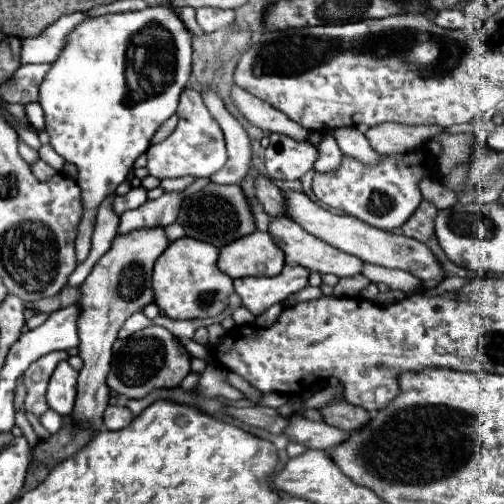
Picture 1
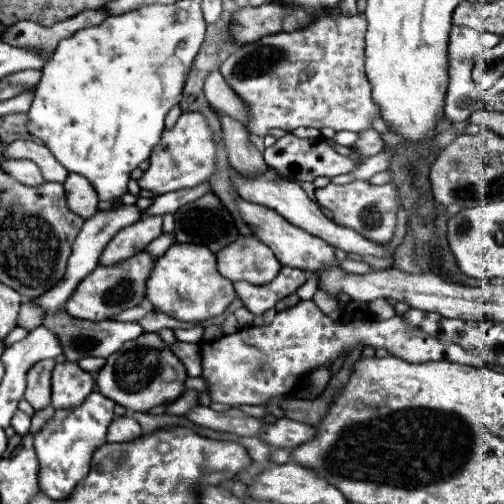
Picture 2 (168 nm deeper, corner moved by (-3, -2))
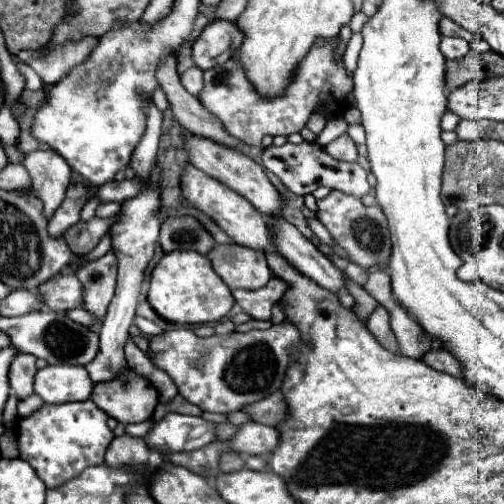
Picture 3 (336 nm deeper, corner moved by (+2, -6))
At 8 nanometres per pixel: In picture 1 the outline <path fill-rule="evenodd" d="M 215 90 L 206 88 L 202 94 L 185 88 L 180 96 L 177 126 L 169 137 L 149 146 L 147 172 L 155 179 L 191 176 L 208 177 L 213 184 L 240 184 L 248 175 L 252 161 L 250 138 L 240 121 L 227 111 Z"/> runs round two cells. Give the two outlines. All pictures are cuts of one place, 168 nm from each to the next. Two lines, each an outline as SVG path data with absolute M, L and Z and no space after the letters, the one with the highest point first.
M185 88L180 96L176 117L178 122L173 133L170 133L164 141L149 146L146 152L148 174L159 181L189 175L196 178L211 177L224 167L228 152L221 127L206 108L202 94L194 89Z
M206 88L202 92L202 101L221 127L228 152L228 159L224 167L209 177L210 183L240 184L250 170L252 141L240 121L227 111L224 102L215 90Z

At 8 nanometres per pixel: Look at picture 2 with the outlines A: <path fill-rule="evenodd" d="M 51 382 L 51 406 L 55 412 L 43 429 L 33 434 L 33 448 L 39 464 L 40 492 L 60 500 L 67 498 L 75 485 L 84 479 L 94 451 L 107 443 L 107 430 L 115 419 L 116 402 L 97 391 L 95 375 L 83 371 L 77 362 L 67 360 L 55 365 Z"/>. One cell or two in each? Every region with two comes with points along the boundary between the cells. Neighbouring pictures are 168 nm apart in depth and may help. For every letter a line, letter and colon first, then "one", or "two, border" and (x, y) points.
A: two, border (95, 389), (73, 409), (55, 410)

